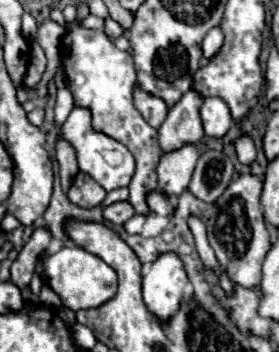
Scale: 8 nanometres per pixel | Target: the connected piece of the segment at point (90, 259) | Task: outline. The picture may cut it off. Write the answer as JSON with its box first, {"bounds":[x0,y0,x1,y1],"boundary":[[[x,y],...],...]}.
{"bounds":[39,244,117,312],"boundary":[[[65,244],[55,254],[41,254],[39,262],[43,266],[41,268],[43,282],[63,300],[65,308],[71,308],[75,312],[87,310],[87,308],[97,308],[97,306],[105,304],[107,300],[111,300],[117,292],[115,270],[109,264],[105,264],[99,256],[87,252],[81,246]]]}

